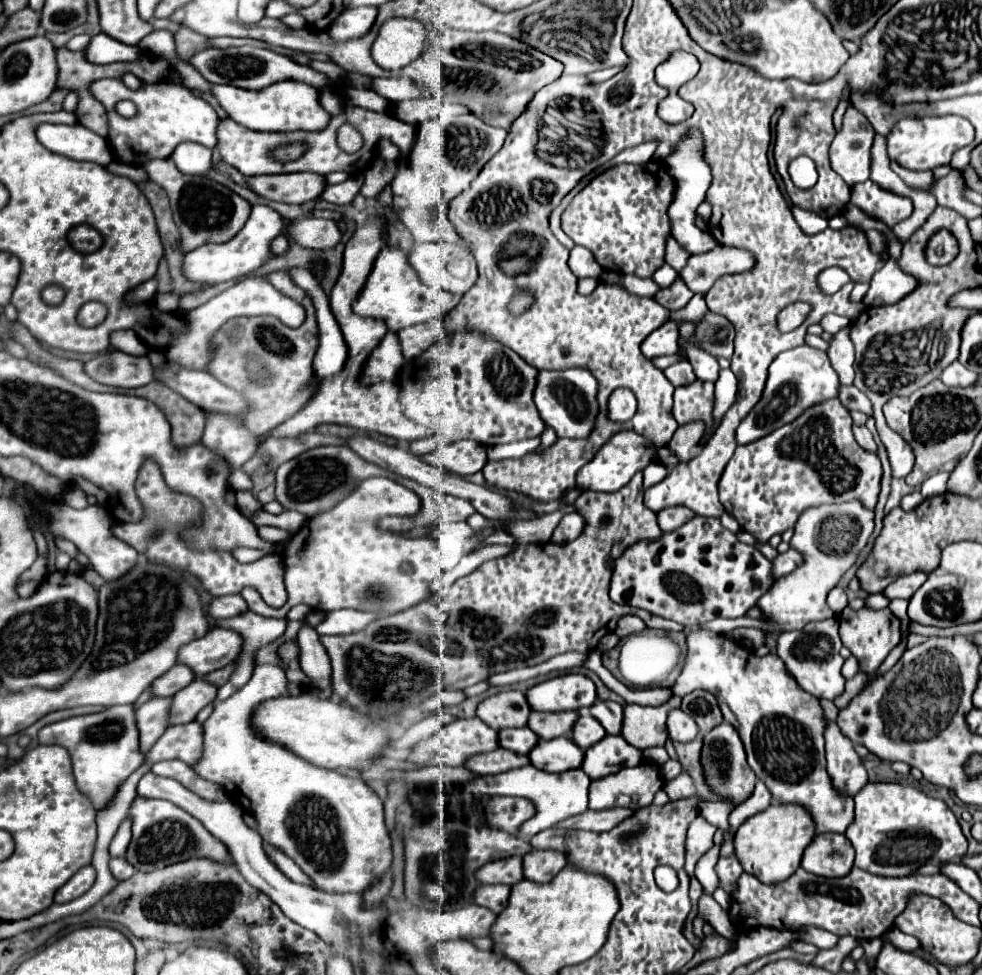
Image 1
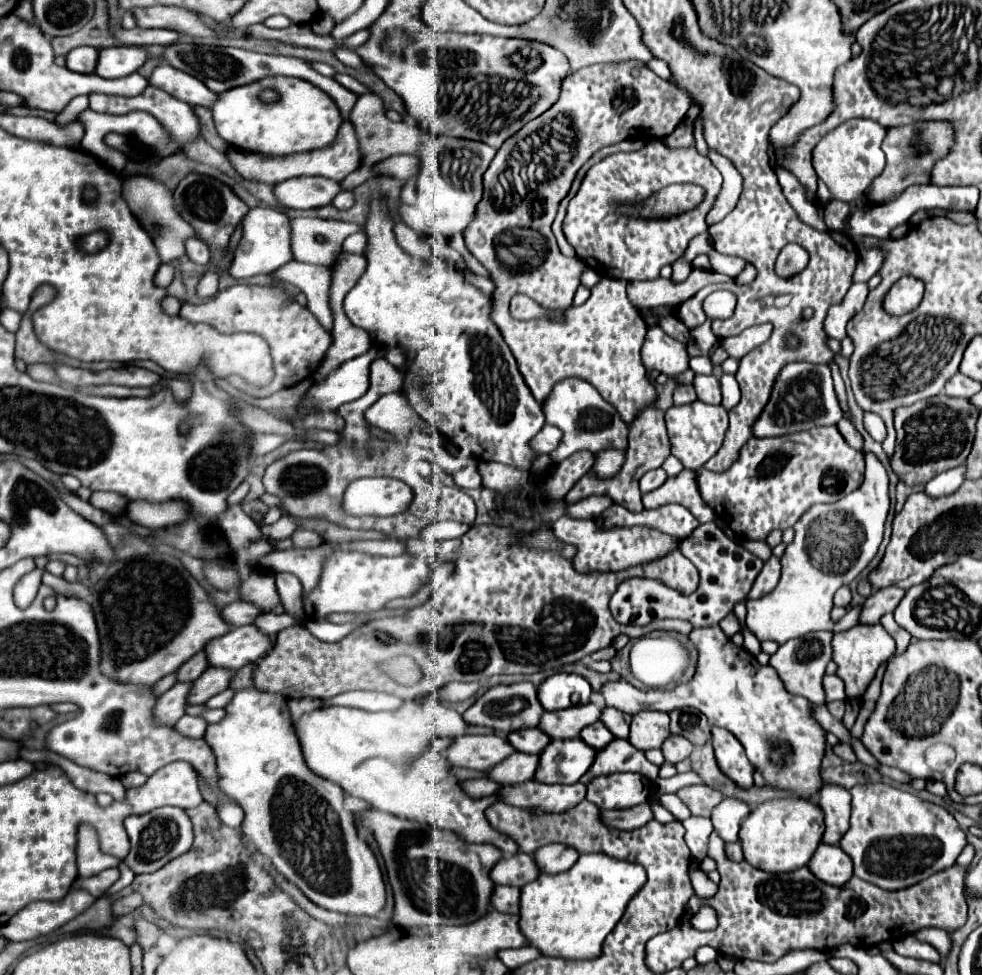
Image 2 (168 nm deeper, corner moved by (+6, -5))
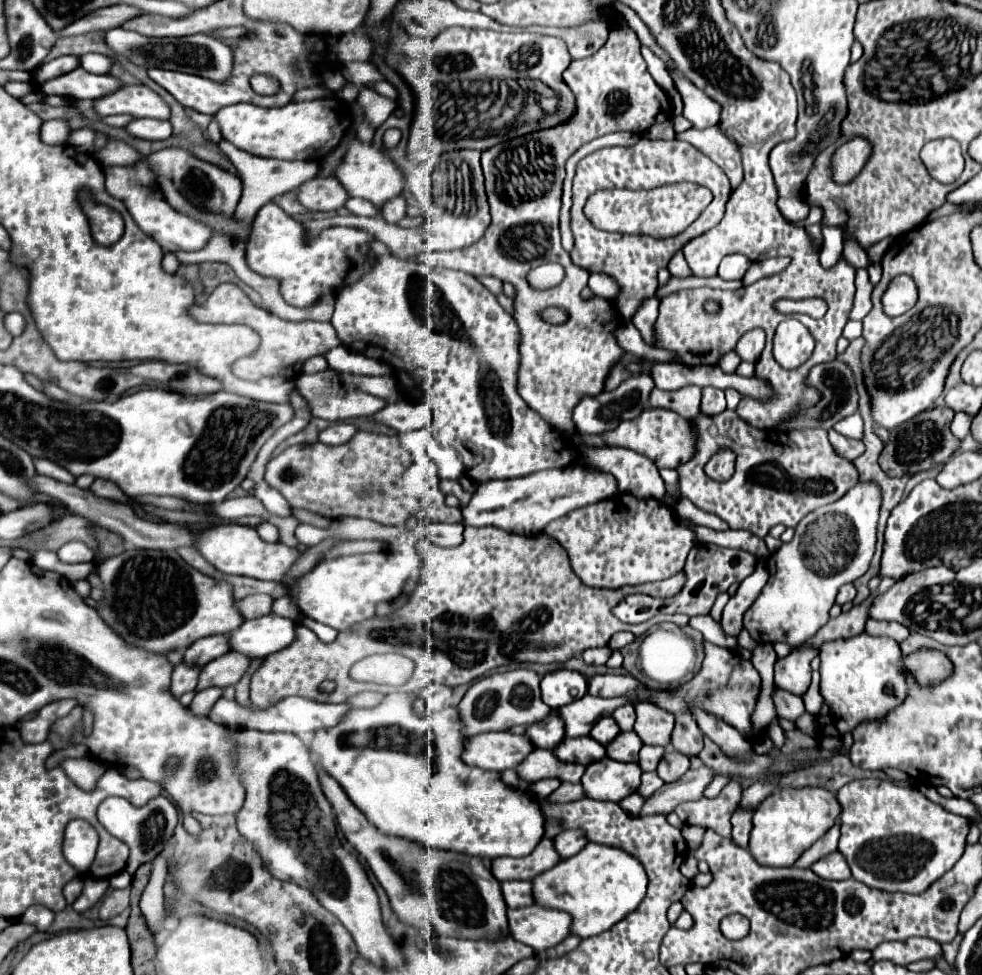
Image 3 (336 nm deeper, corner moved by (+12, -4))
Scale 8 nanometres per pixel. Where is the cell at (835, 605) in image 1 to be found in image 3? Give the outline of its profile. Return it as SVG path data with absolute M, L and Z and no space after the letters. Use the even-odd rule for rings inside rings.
M844 584L842 588L840 588L840 592L838 592L838 596L836 596L836 604L846 604L846 602L852 602L854 600L854 596L856 596L856 590L854 590L854 586L852 584Z

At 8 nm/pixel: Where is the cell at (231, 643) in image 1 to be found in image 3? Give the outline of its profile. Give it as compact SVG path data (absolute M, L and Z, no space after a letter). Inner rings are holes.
M268 614L256 620L246 620L228 638L230 650L246 654L248 658L266 658L286 648L294 638L296 624L290 618Z

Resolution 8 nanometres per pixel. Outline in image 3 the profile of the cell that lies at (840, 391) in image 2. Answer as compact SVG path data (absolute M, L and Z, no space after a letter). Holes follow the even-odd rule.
M857 412L836 423L833 427L836 431L848 438L861 440L863 438L863 420Z

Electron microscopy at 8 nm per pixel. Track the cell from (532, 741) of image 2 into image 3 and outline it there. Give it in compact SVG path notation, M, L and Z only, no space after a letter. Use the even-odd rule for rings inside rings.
M550 712L542 722L526 728L526 738L534 742L534 748L554 748L564 738L564 724L556 712Z

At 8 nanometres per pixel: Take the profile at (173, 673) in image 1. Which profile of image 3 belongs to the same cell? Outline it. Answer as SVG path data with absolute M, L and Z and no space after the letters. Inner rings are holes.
M208 636L196 640L186 652L184 652L184 662L188 666L206 666L210 660L226 654L230 650L228 646L228 636Z

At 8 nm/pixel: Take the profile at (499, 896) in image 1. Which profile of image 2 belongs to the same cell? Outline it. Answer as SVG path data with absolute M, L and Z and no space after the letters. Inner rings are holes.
M496 887L492 893L492 907L500 913L516 915L520 911L520 887Z

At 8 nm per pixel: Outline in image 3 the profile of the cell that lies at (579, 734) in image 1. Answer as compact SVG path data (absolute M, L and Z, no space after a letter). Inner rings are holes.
M602 718L594 724L594 728L590 730L590 736L600 742L602 746L606 746L610 740L616 738L616 734L620 732L620 728L616 726L616 722L612 718Z

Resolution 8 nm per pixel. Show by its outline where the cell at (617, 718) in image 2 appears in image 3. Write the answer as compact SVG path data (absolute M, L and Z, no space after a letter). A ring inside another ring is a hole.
M632 704L620 706L618 710L614 710L612 718L618 722L618 726L620 726L622 732L632 730L632 726L634 726L634 706L632 706Z

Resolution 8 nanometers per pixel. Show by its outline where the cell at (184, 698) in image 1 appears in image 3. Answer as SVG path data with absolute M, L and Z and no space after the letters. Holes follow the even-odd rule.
M226 652L224 656L216 658L214 662L208 662L200 670L196 692L204 690L204 688L210 688L210 686L226 688L226 686L236 684L242 678L242 674L246 672L248 664L250 664L250 658L246 658L244 654Z

